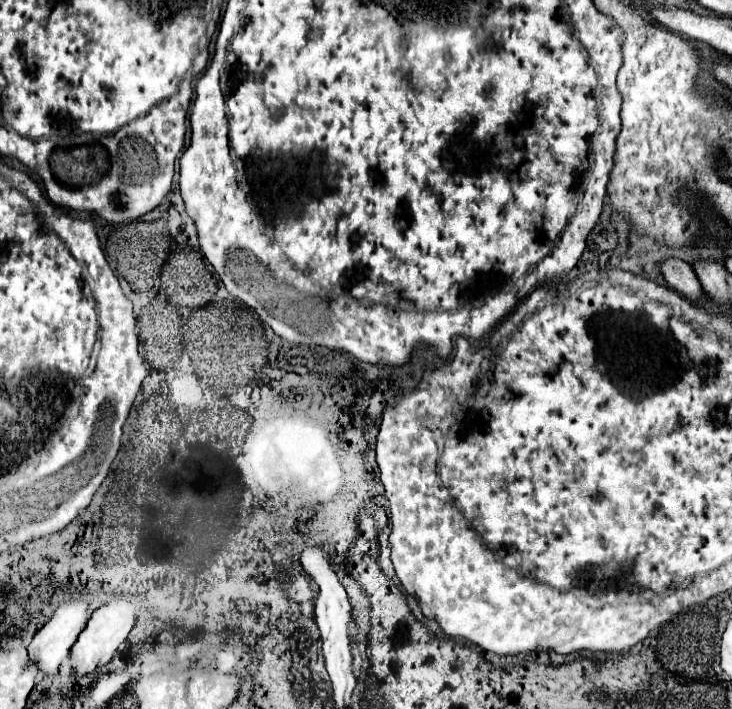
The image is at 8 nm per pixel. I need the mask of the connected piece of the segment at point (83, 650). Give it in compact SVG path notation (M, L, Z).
M114 598L108 604L104 604L102 608L98 608L70 650L72 670L76 672L76 676L86 676L86 674L94 672L96 668L108 664L114 658L118 644L126 640L130 630L132 630L132 614L130 614L128 598Z

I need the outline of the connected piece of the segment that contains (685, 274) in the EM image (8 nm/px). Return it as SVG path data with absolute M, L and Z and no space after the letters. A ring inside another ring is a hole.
M670 258L662 264L662 274L664 274L668 286L674 288L676 292L680 292L684 298L696 302L704 296L700 280L696 278L696 272L692 270L692 266L688 262Z

